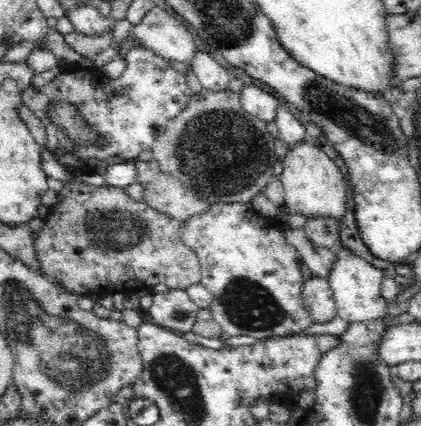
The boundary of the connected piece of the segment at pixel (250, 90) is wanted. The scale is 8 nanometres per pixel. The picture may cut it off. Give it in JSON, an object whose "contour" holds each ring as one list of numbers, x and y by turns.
{"contour":[[245,84,239,95,242,108,249,115,255,116,265,123,275,121,279,97,253,84]]}

